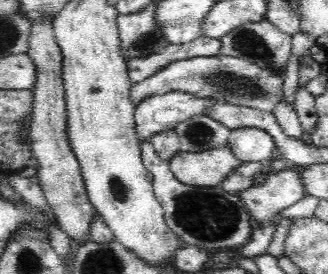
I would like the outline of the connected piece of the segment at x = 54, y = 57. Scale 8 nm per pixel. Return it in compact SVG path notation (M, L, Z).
M44 19L32 25L27 56L36 68L36 80L33 86L33 110L31 111L29 143L38 160L37 182L39 182L49 207L53 211L61 230L77 240L81 245L91 240L90 222L96 209L88 200L86 187L82 181L80 164L66 134L66 102L62 85L62 54L53 32L50 19Z

